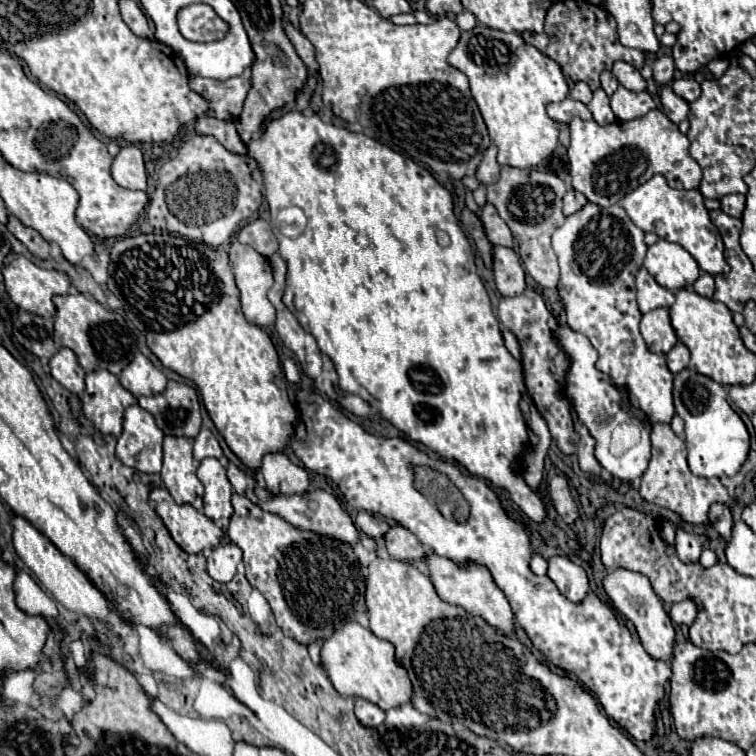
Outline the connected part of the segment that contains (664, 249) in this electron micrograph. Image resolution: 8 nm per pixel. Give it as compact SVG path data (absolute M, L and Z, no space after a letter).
M659 239L647 249L643 267L669 291L691 289L699 277L697 261L681 245L665 239Z

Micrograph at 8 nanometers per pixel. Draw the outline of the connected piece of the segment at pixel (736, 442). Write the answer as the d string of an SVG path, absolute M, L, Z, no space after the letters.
M681 371L673 385L675 413L685 421L685 443L687 443L687 463L693 475L699 477L733 477L747 459L749 453L749 433L741 417L727 403L729 387L715 383L713 379L695 373Z

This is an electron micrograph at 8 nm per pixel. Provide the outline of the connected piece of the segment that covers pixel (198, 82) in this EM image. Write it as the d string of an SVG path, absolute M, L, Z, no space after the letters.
M247 75L231 77L227 81L215 81L205 77L189 77L191 91L199 93L209 103L209 113L223 121L235 121L241 115L243 101L251 89L251 79Z

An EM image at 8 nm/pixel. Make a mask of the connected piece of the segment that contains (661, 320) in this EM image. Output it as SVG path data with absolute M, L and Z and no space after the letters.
M653 309L641 319L641 335L653 353L669 353L677 343L677 335L671 327L667 309Z

